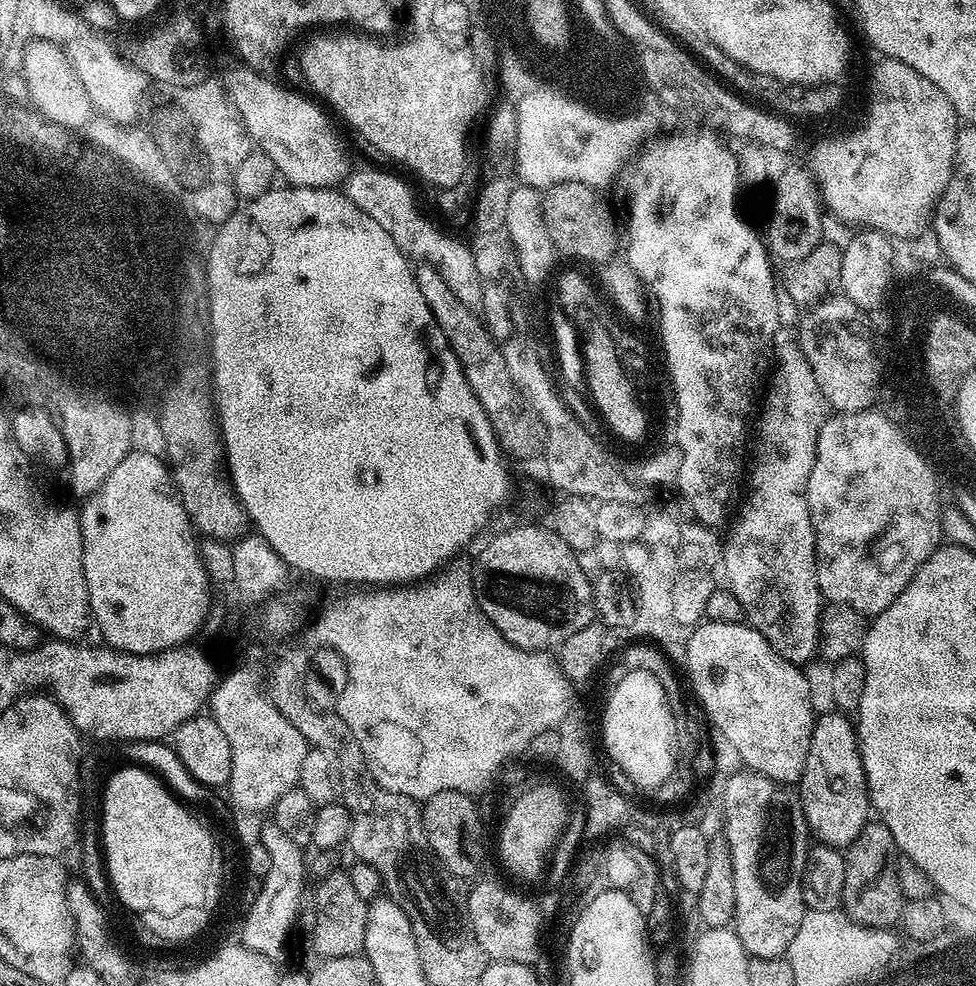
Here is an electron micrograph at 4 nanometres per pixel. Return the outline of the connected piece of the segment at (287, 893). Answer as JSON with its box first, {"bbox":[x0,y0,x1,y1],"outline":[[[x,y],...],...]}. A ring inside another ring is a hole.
{"bbox":[242,822,306,957],"outline":[[[273,822],[263,825],[260,834],[262,846],[266,846],[266,854],[270,854],[270,870],[262,878],[264,884],[256,901],[250,904],[244,918],[242,942],[248,948],[253,948],[263,956],[279,957],[284,948],[292,927],[298,924],[300,915],[300,899],[302,898],[306,883],[305,853]]]}

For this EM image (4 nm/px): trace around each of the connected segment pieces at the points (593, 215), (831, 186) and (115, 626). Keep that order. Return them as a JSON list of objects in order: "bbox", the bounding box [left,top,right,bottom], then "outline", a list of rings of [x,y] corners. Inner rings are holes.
[{"bbox":[539,181,615,256],"outline":[[[566,181],[555,184],[543,193],[539,201],[542,218],[553,239],[565,252],[581,256],[606,256],[615,244],[608,212],[604,211],[605,197],[595,187],[582,182]]]},{"bbox":[806,59,958,238],"outline":[[[877,59],[868,76],[868,105],[857,128],[841,136],[824,136],[812,148],[806,161],[810,175],[818,189],[823,207],[848,224],[860,224],[861,229],[882,232],[889,238],[904,238],[908,234],[925,231],[933,219],[940,195],[952,177],[952,163],[956,161],[958,117],[954,106],[918,70],[906,62]]]},{"bbox":[79,450,210,656],"outline":[[[130,450],[126,454],[126,458],[122,458],[122,462],[118,462],[118,466],[114,466],[114,470],[106,478],[106,482],[102,482],[102,486],[97,492],[87,497],[84,512],[79,513],[80,530],[84,534],[84,577],[86,578],[86,586],[88,587],[88,606],[90,609],[91,619],[100,627],[100,632],[104,635],[103,643],[110,648],[117,648],[120,652],[132,652],[136,656],[146,656],[157,651],[156,644],[156,624],[160,624],[165,620],[164,624],[164,644],[168,646],[176,646],[191,634],[195,628],[199,629],[205,621],[205,616],[210,605],[208,598],[208,587],[210,581],[206,570],[200,561],[198,551],[198,536],[192,526],[192,519],[186,514],[186,510],[182,506],[180,497],[173,494],[174,485],[170,475],[170,469],[163,461],[154,453],[144,453],[141,450]],[[156,608],[164,608],[165,616],[156,612]]]}]

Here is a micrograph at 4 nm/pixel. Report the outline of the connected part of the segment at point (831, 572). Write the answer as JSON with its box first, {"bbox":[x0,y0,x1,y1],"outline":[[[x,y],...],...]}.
{"bbox":[808,410,941,618],"outline":[[[880,410],[836,412],[825,419],[816,443],[814,466],[808,483],[808,505],[816,531],[816,577],[825,601],[845,604],[871,618],[914,578],[918,566],[941,547],[940,488],[936,485],[933,465],[915,444],[888,420]]]}

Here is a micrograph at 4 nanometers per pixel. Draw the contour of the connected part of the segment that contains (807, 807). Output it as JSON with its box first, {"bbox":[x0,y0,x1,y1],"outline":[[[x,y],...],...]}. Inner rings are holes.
{"bbox":[798,711,870,850],"outline":[[[831,711],[825,716],[815,717],[810,750],[806,754],[806,766],[798,785],[798,799],[808,820],[809,833],[821,844],[847,850],[870,823],[868,779],[860,757],[855,723],[845,713]]]}

